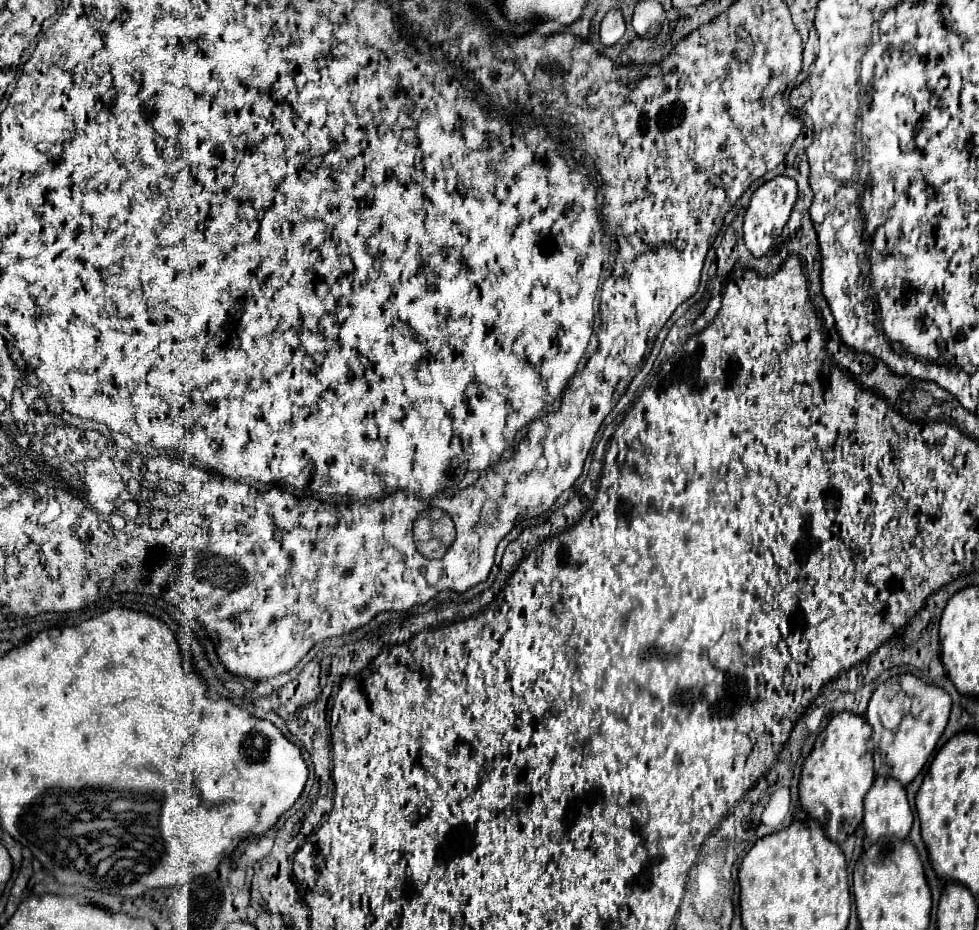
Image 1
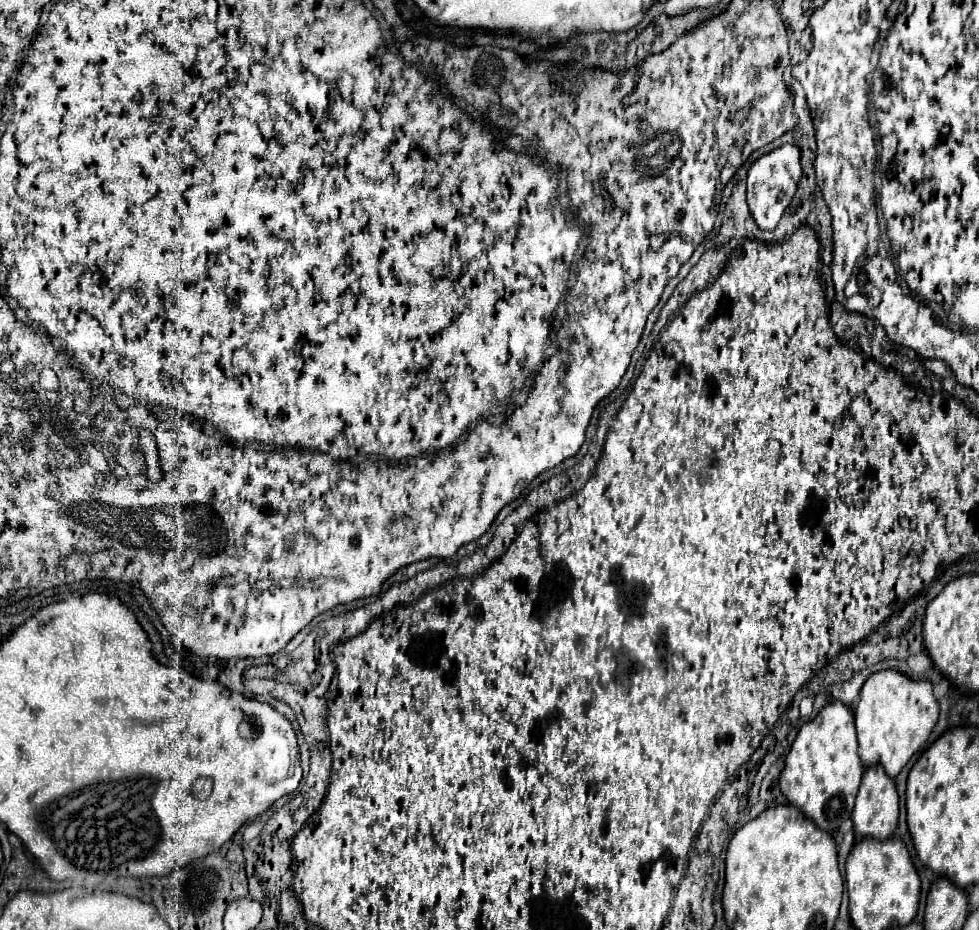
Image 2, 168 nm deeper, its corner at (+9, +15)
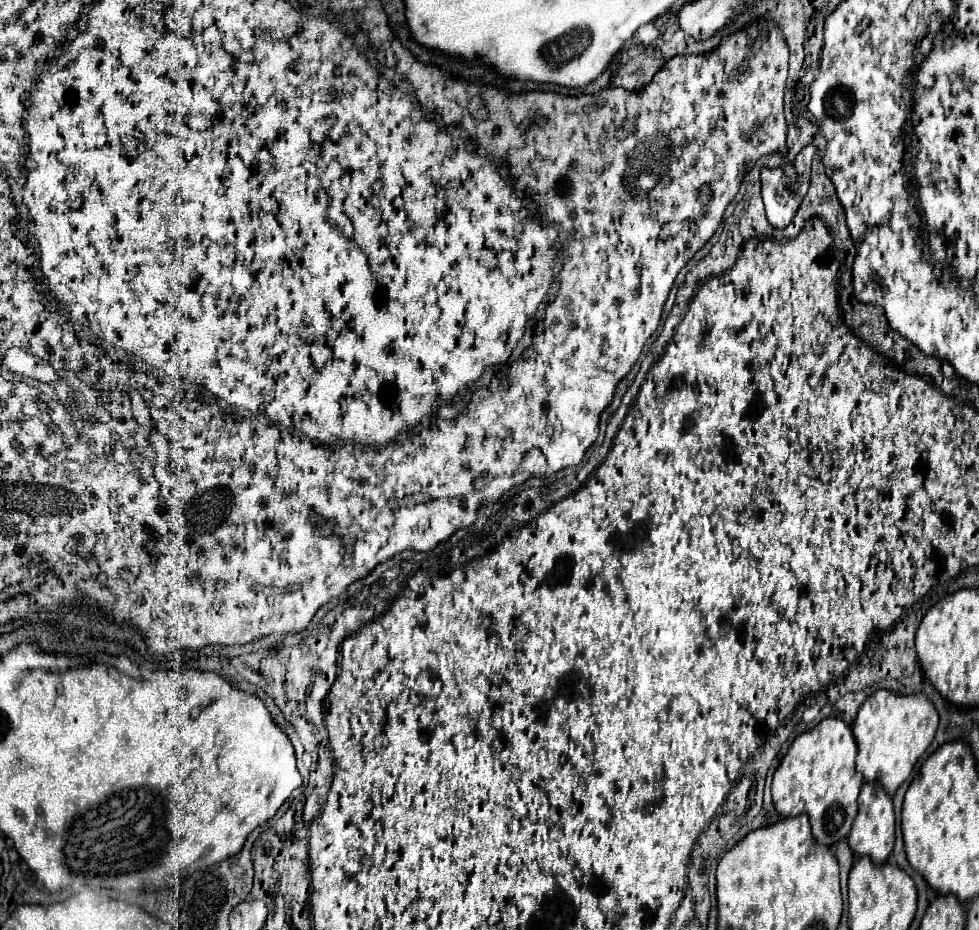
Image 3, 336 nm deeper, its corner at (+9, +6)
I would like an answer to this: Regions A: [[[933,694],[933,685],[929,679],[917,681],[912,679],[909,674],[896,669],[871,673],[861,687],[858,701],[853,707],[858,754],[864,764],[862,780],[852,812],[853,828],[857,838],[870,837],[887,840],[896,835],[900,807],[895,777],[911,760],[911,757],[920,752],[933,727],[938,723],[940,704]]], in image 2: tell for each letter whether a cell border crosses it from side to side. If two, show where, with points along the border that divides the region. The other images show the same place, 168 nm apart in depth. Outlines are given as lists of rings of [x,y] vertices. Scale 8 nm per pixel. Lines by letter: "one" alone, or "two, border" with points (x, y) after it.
A: two, border (864, 767), (880, 763), (884, 770), (894, 779)

